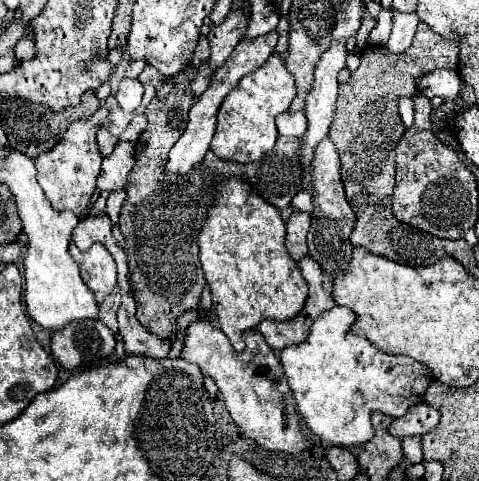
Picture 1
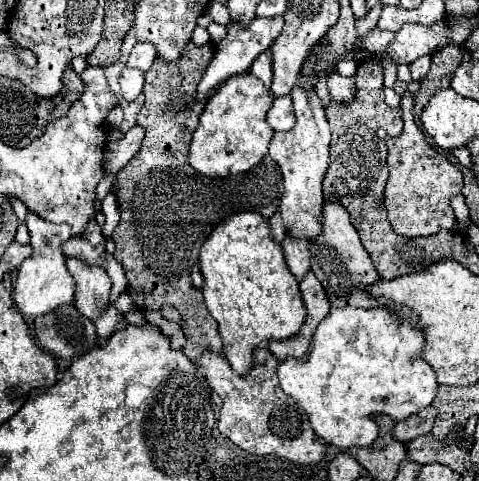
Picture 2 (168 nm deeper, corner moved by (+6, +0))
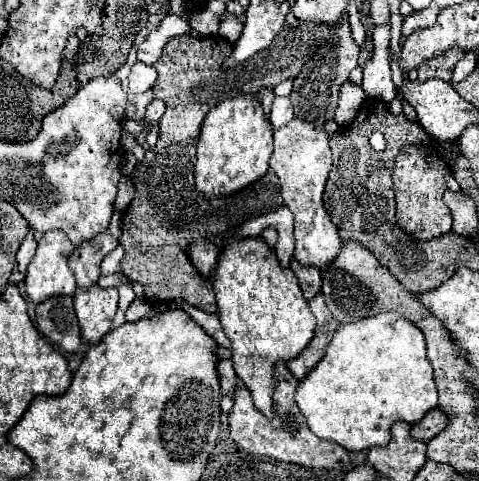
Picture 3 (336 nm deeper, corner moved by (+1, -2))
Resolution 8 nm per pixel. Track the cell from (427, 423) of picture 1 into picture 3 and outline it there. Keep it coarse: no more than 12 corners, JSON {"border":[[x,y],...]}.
{"border":[[434,408],[412,426],[420,442],[428,442],[448,426],[446,414]]}

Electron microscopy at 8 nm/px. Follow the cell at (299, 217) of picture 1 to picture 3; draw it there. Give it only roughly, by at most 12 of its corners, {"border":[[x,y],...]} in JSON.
{"border":[[296,260],[290,270],[296,274],[306,300],[312,300],[322,286],[316,268],[304,268]]}

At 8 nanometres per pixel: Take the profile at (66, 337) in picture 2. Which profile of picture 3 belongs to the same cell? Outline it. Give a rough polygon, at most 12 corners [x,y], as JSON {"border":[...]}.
{"border":[[72,296],[36,306],[36,326],[64,352],[80,348]]}

